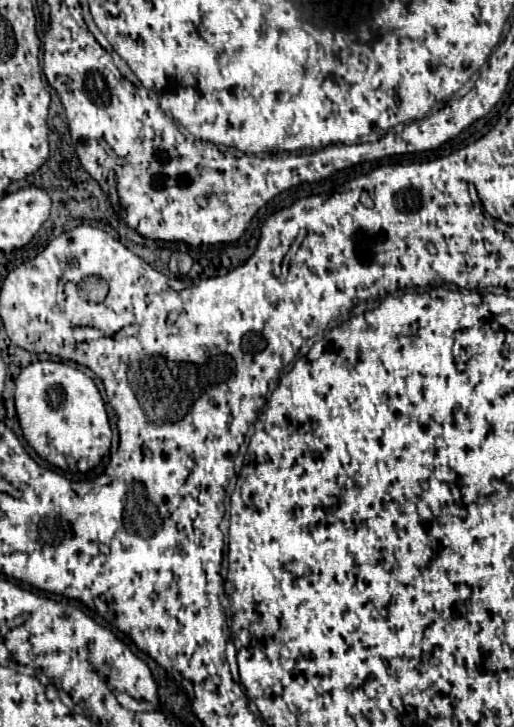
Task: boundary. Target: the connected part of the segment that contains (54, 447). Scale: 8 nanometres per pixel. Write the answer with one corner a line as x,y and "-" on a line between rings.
36,361
16,379
16,415
28,445
62,471
86,473
110,451
112,429
94,381
68,363

